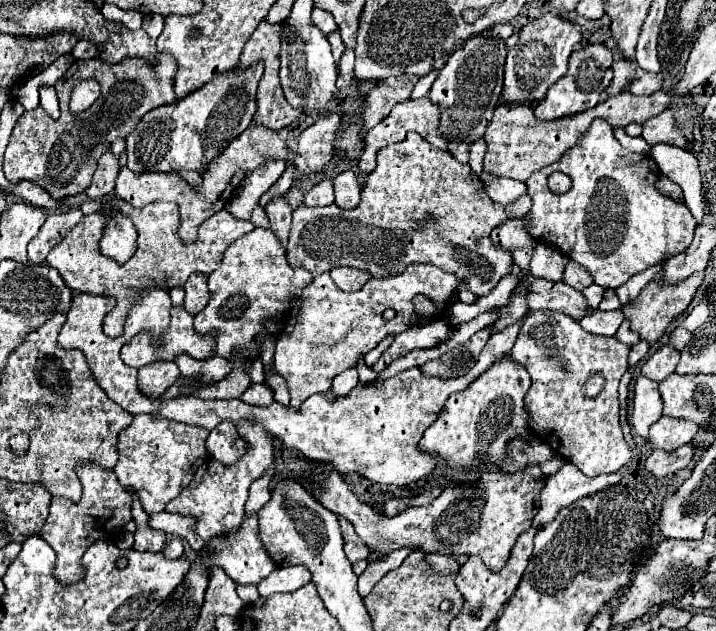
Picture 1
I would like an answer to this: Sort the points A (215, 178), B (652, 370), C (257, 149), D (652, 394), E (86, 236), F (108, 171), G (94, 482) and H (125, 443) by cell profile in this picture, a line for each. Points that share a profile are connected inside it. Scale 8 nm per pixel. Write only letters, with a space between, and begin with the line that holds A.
A C
B
D
E
F
G
H

